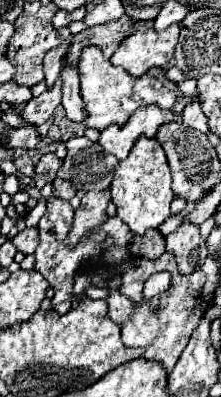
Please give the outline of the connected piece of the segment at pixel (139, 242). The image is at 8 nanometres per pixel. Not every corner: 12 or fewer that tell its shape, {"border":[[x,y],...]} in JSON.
{"border":[[147,230],[129,244],[131,256],[155,260],[165,252],[159,230]]}

